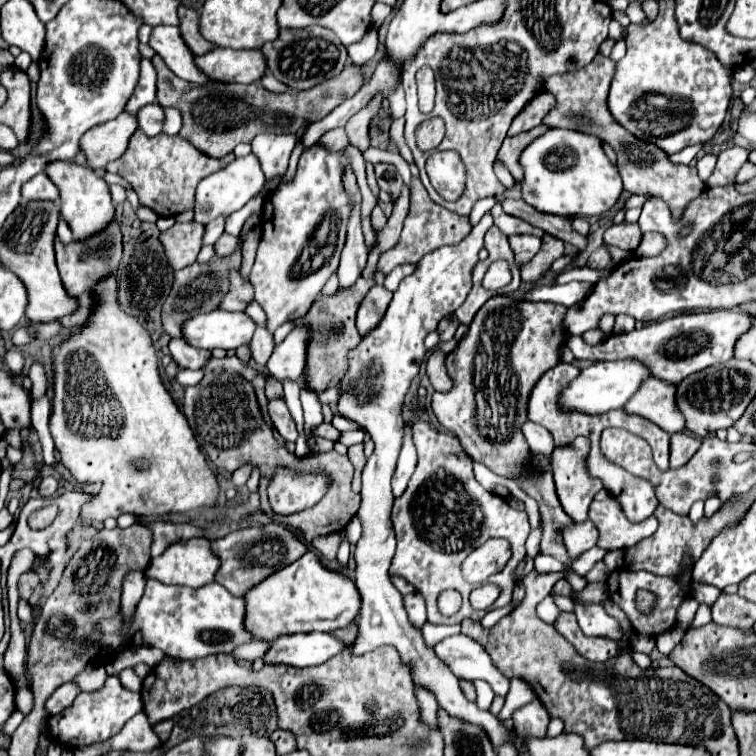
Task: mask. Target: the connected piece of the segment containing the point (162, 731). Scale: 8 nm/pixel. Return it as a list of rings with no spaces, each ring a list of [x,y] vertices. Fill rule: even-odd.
[[[165,719],[165,721],[159,721],[159,723],[153,725],[153,731],[157,733],[157,737],[159,737],[163,743],[167,741],[171,729],[173,729],[173,721],[171,721],[171,719]]]

